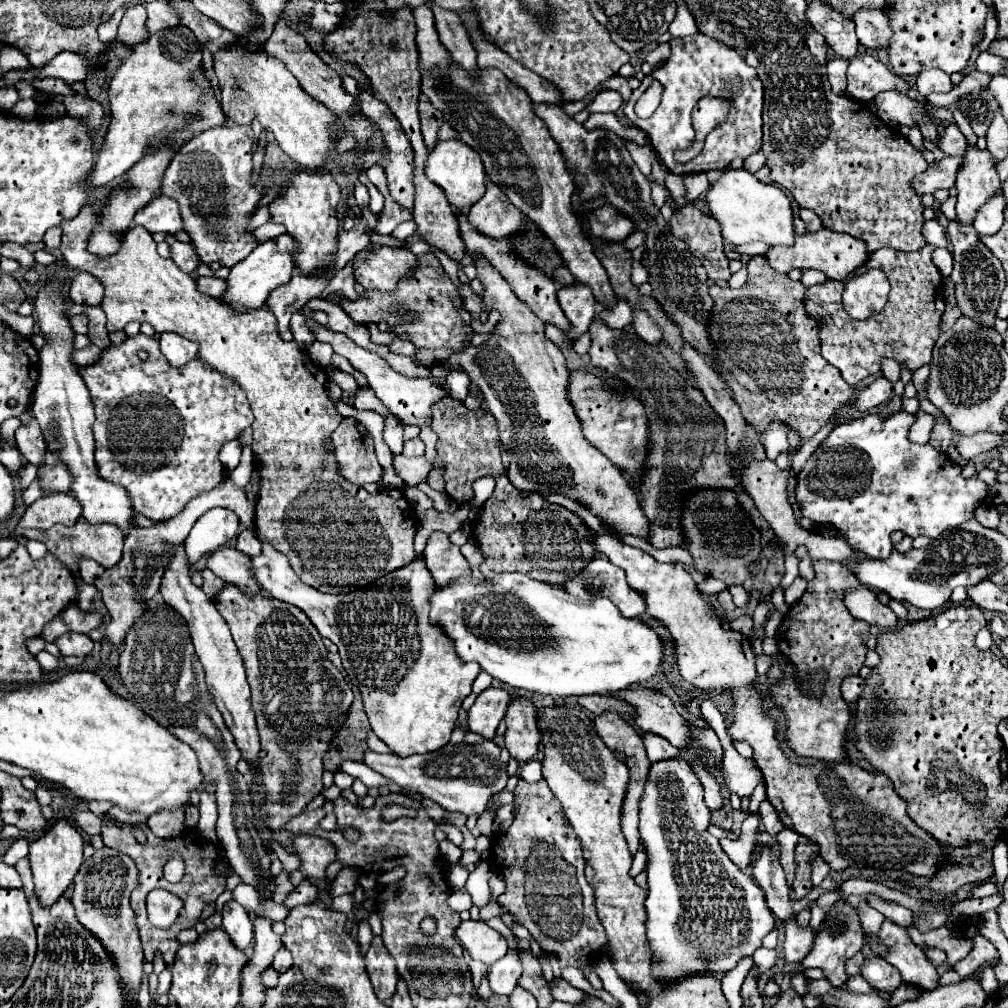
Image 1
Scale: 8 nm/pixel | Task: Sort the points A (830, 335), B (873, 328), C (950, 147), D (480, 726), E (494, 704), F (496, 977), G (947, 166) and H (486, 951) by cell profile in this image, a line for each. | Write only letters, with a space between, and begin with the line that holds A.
A B
C
D E
F
G
H

